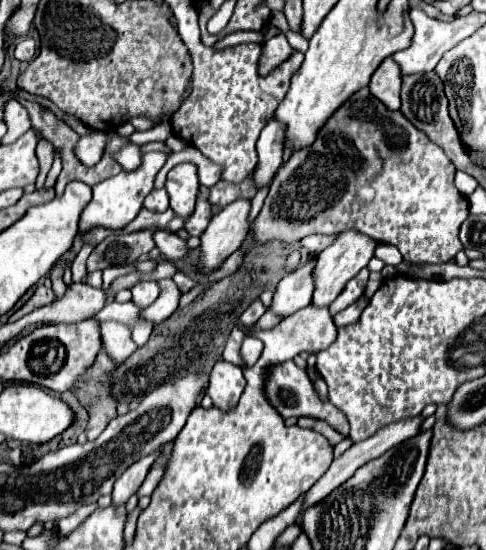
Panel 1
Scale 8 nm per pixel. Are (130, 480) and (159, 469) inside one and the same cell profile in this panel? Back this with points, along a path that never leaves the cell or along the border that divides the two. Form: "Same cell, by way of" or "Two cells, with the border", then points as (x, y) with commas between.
Two cells, with the border (136, 493), (142, 486), (142, 483), (144, 482), (147, 474), (149, 473), (151, 467), (153, 466)

